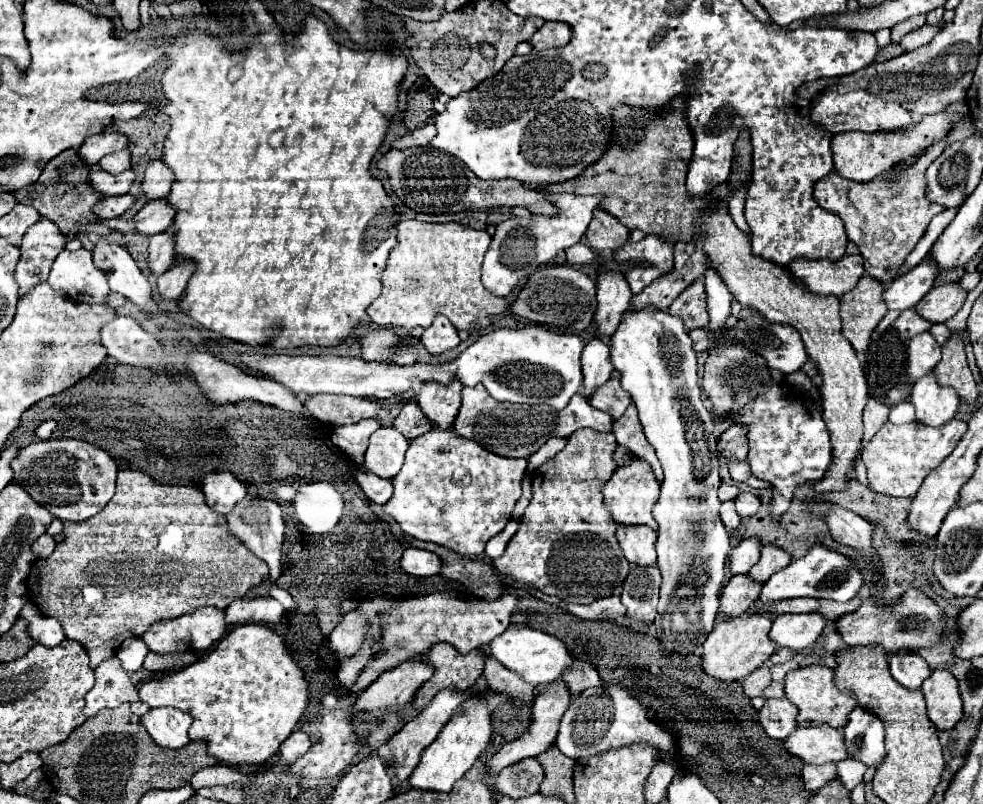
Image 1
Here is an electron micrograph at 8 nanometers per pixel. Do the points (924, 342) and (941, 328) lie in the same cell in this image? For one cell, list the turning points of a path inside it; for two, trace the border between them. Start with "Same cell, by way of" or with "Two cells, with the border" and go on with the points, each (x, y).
Two cells, with the border (929, 330), (933, 334), (933, 337), (935, 337), (935, 339), (940, 343), (940, 346), (942, 346)

